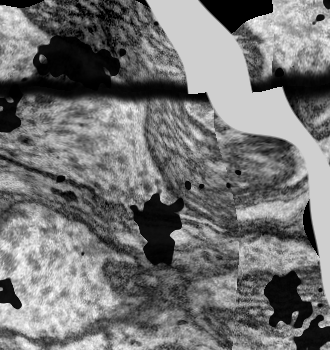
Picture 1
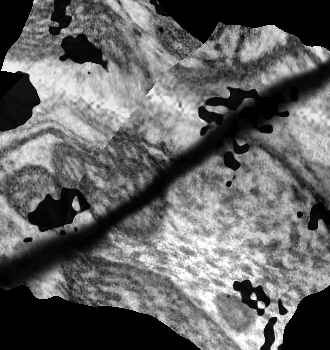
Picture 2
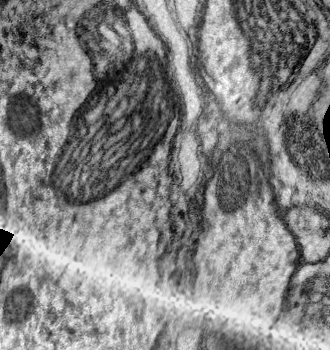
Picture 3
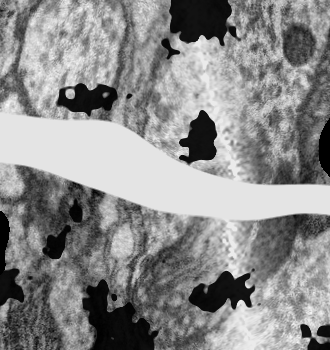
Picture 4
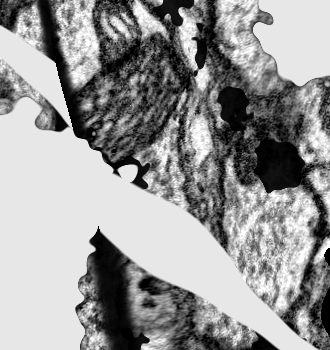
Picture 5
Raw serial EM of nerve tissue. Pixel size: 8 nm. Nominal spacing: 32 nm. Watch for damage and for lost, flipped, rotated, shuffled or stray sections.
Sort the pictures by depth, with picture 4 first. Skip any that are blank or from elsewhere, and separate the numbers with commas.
4, 2, 1, 5, 3

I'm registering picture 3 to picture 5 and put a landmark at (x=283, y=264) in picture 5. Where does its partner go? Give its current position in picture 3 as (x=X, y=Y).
(x=263, y=287)

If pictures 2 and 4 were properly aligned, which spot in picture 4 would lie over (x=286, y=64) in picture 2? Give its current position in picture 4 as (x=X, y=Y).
(x=29, y=89)

